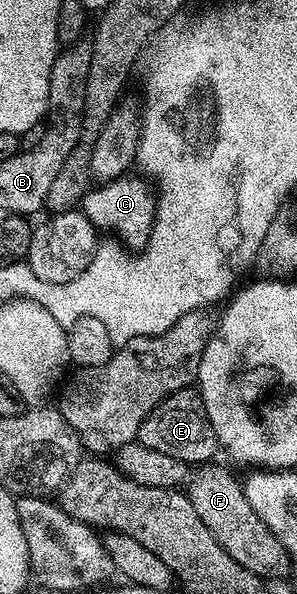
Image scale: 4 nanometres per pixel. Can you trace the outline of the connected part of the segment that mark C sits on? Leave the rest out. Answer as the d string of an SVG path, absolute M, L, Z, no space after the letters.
M125 174L116 180L105 180L89 187L82 199L84 216L97 230L109 228L118 237L119 243L125 249L143 249L152 232L152 223L156 217L156 197L154 188L143 175Z

